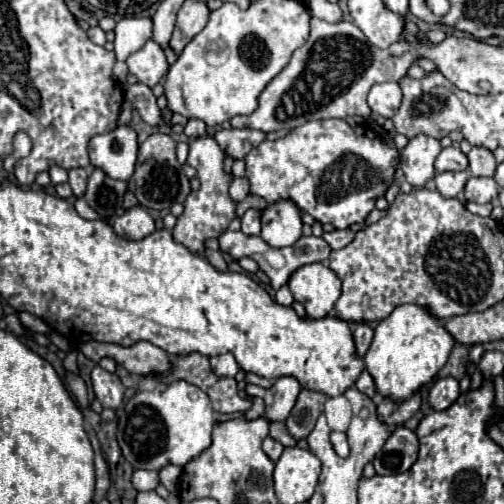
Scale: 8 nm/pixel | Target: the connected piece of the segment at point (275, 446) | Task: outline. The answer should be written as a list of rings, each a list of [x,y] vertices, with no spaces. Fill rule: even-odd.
[[[267,437],[265,441],[263,441],[263,451],[265,451],[265,455],[275,463],[279,457],[281,457],[281,451],[283,451],[283,445],[281,443],[277,443],[275,439],[271,439],[271,437]]]

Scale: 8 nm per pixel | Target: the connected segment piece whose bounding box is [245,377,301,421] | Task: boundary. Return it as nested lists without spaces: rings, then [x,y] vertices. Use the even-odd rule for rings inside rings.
[[[279,377],[271,389],[255,389],[255,385],[245,387],[247,395],[261,395],[265,401],[267,421],[285,421],[297,403],[301,385],[295,377]]]

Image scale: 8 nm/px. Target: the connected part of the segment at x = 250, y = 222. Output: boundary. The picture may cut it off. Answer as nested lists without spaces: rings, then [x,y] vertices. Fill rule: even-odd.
[[[247,209],[241,217],[241,231],[245,235],[259,235],[261,233],[261,213],[257,209]]]

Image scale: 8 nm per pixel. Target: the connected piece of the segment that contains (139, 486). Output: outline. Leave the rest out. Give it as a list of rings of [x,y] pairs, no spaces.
[[[135,471],[133,473],[133,485],[137,491],[153,491],[157,487],[157,473],[153,471]]]

